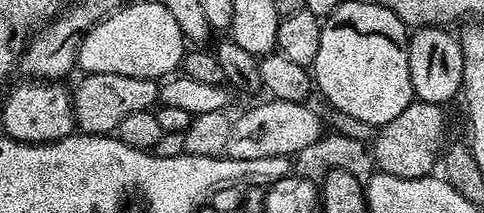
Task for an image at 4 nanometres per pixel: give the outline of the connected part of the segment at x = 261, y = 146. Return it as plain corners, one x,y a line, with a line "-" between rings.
264,99
261,105
248,109
232,122
230,139
224,153
234,159
266,159
267,157
287,157
310,147
310,143
322,136
320,117
311,109
311,104
299,101
278,101

